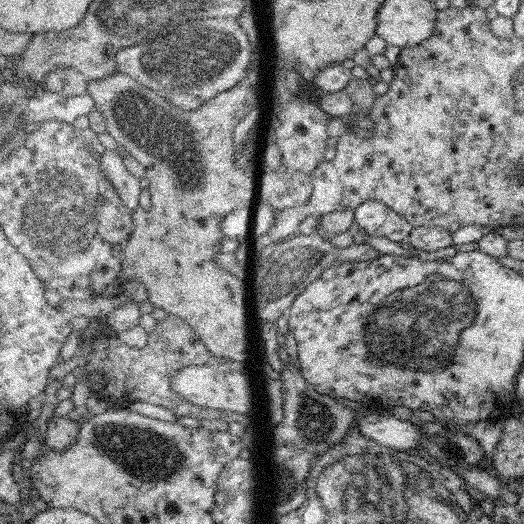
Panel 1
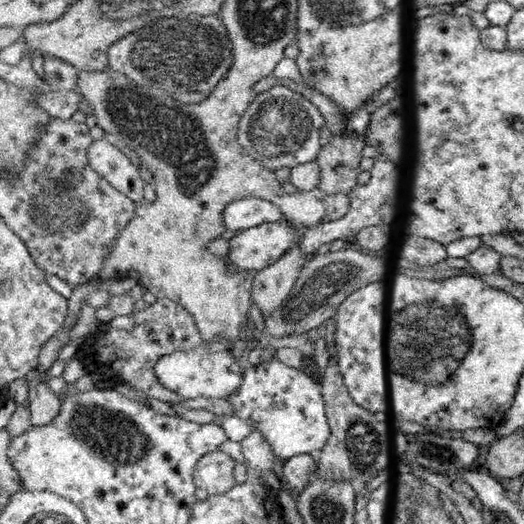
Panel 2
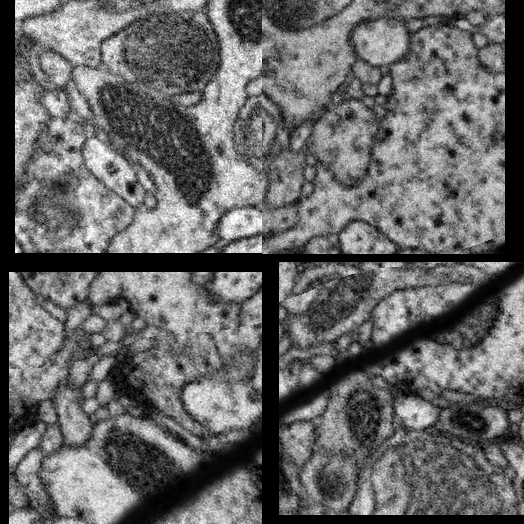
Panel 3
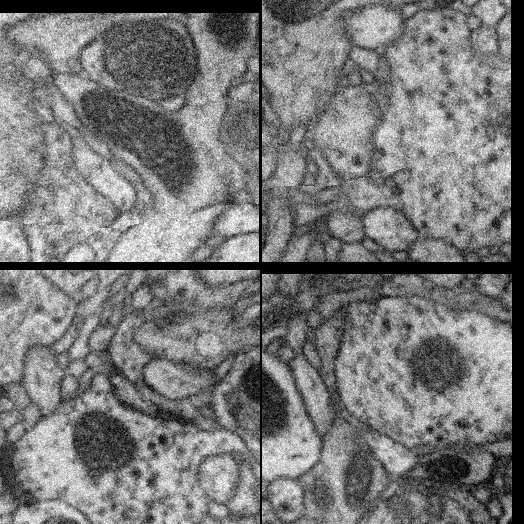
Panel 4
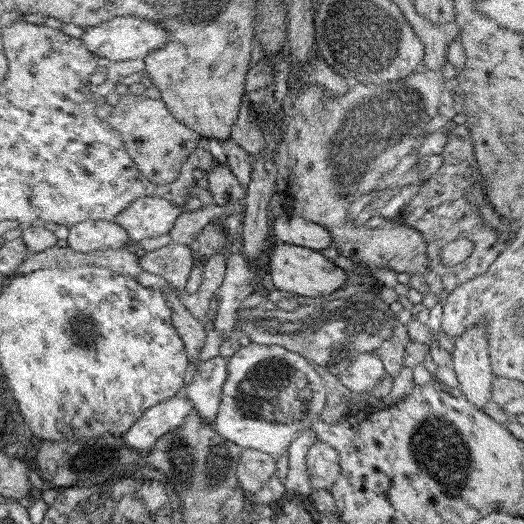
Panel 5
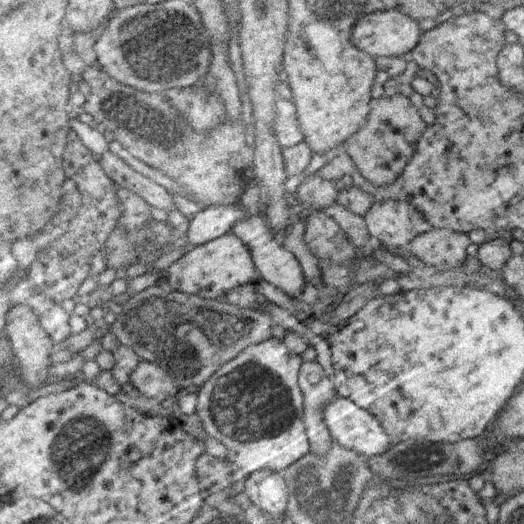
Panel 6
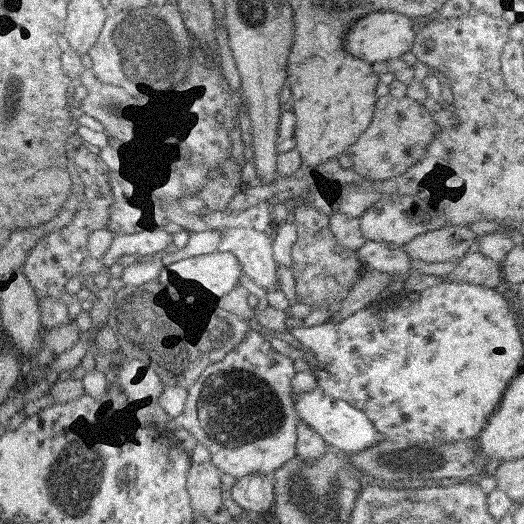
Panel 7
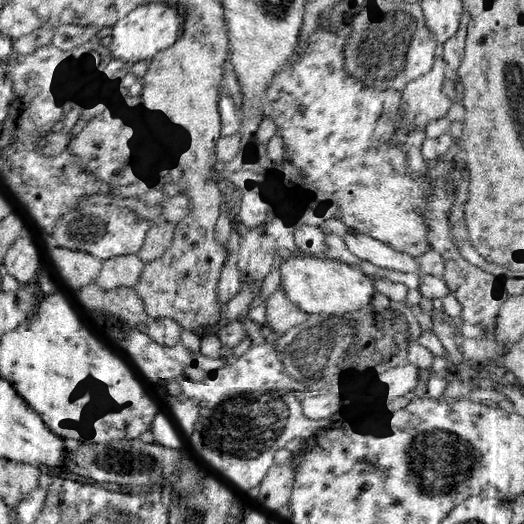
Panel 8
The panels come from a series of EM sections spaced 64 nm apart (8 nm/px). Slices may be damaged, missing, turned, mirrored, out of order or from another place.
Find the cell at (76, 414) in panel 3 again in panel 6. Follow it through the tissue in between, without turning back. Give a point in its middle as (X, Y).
(34, 348)

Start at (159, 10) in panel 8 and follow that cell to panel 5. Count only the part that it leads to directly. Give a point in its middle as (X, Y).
(121, 39)

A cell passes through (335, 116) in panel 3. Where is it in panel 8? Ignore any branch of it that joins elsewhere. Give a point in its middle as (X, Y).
(113, 146)

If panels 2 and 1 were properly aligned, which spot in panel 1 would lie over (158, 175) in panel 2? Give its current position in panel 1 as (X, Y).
(153, 182)

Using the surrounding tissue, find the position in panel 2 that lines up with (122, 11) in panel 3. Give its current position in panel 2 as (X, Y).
(129, 14)

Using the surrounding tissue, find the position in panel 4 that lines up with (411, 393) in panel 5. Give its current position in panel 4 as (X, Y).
(117, 398)

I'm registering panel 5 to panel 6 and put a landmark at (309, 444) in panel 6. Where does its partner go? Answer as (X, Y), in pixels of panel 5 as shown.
(214, 430)

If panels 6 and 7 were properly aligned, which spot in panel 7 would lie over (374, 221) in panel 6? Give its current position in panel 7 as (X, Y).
(368, 223)

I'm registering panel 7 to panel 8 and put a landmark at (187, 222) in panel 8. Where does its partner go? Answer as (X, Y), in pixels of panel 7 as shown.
(322, 216)

